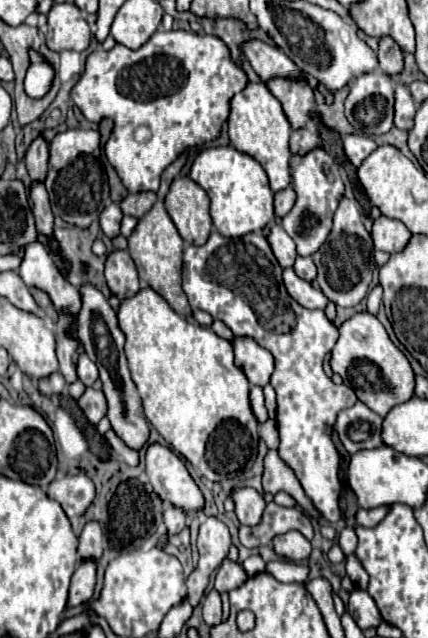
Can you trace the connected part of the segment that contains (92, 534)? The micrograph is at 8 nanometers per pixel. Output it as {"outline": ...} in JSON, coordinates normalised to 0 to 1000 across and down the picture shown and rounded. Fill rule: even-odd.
{"outline":[[[201,820],[187,839],[187,854],[182,854],[182,870],[192,879],[220,879],[229,882],[243,864],[238,854],[238,826],[229,820]]]}

